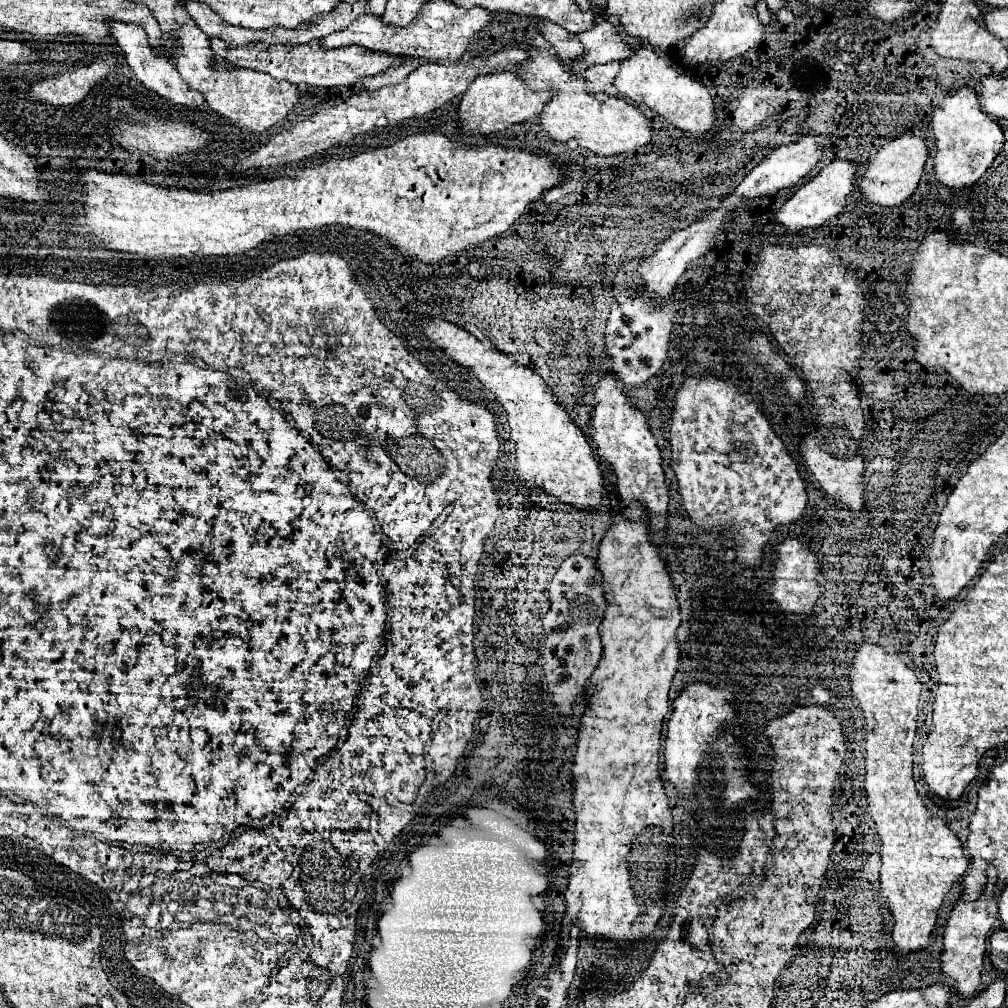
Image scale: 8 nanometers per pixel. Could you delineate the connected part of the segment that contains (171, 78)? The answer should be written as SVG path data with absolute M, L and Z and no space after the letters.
M111 23L111 31L113 31L113 37L117 39L117 45L123 49L125 53L125 59L129 63L129 67L133 69L133 73L137 75L139 83L143 87L147 87L149 91L157 93L159 97L175 103L175 105L185 105L185 107L199 107L205 103L203 95L197 93L197 91L191 91L187 87L187 83L181 79L179 71L175 71L175 65L167 59L167 57L161 57L161 55L155 55L149 47L149 41L145 31L139 27L139 25L131 25L131 23Z

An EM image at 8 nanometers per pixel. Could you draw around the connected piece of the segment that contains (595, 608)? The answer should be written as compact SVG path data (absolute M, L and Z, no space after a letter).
M581 553L569 555L561 563L559 573L553 577L549 585L549 601L551 607L543 617L543 631L545 631L543 675L559 711L563 715L569 715L575 703L575 695L591 677L601 657L599 623L605 611L603 609L605 599L597 567Z

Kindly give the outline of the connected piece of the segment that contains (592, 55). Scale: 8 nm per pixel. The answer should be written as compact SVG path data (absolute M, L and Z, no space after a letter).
M597 17L597 25L589 31L579 33L577 39L583 43L583 53L575 59L575 63L567 65L575 75L583 75L583 71L595 63L623 61L635 53L629 43L623 43L619 27L611 25L603 17Z

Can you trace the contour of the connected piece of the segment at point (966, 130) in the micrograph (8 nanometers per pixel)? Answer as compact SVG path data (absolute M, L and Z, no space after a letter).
M963 87L951 95L947 95L939 107L935 107L933 119L931 119L931 131L933 139L937 137L937 131L943 127L943 143L935 143L935 157L933 157L933 169L935 177L941 185L947 189L967 189L971 187L993 163L993 159L1001 153L1005 145L1005 137L1001 127L989 119L979 103L973 89Z

